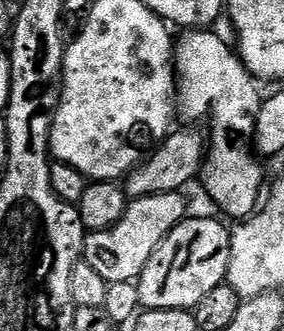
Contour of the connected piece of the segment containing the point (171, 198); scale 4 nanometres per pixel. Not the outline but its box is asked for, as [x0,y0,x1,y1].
[84,191,187,283]

